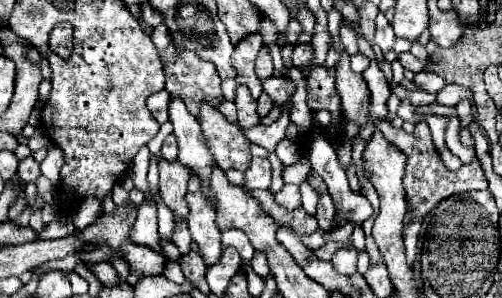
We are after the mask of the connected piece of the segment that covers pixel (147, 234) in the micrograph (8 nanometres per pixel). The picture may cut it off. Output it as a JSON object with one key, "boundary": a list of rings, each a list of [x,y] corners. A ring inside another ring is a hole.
{"boundary":[[[156,157],[150,159],[150,169],[148,169],[148,185],[150,185],[150,199],[144,199],[144,203],[138,207],[138,217],[132,229],[132,241],[138,245],[148,245],[154,247],[162,253],[160,249],[160,235],[158,235],[158,203],[156,203],[156,193],[158,193],[158,169],[156,169]]]}

